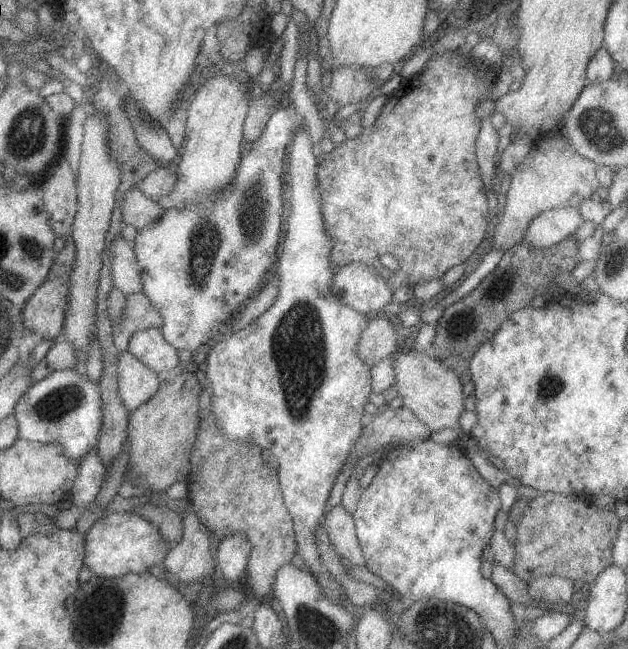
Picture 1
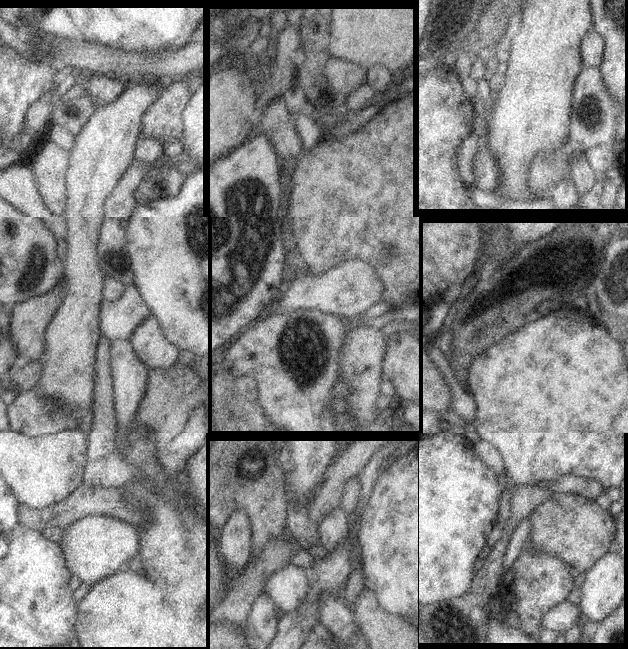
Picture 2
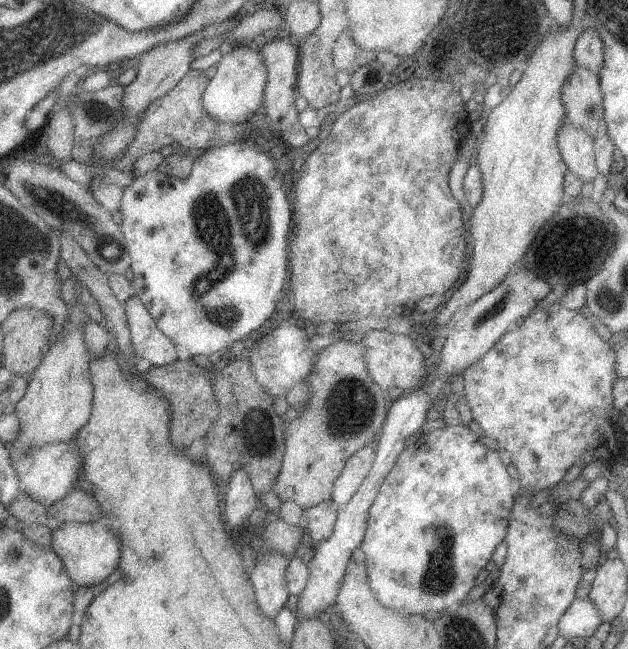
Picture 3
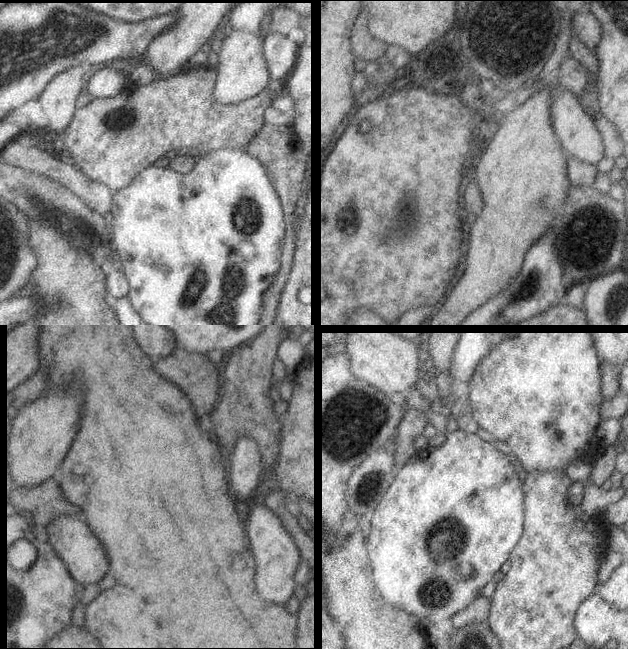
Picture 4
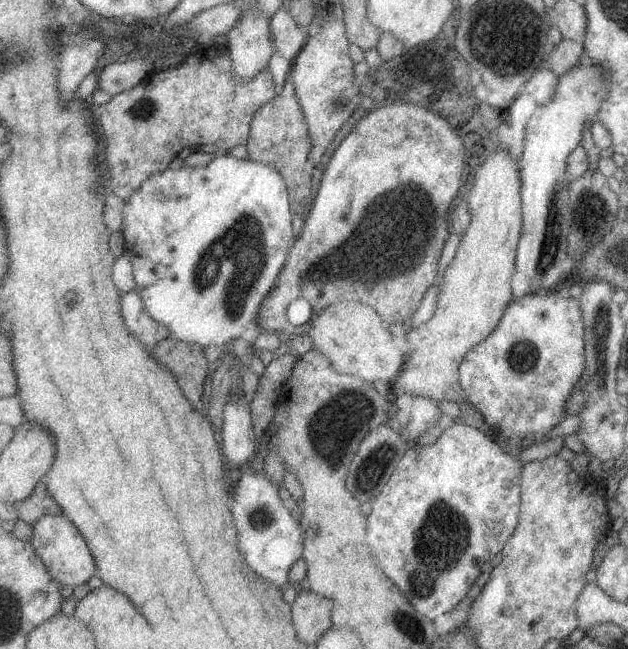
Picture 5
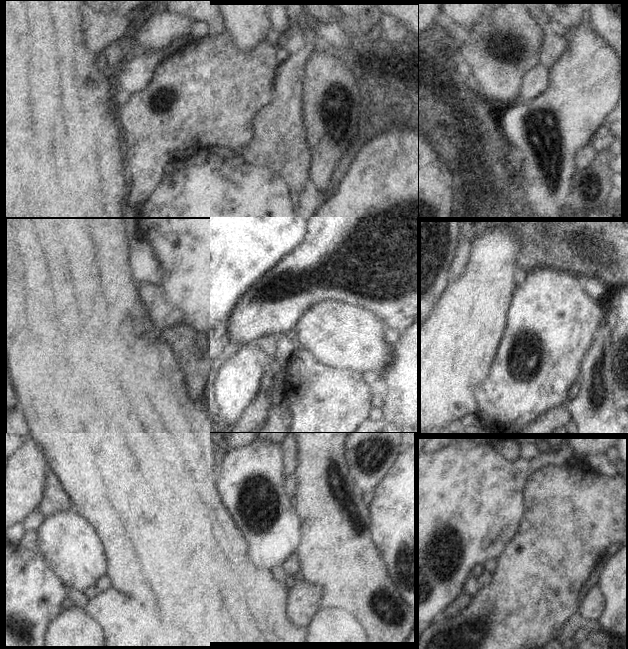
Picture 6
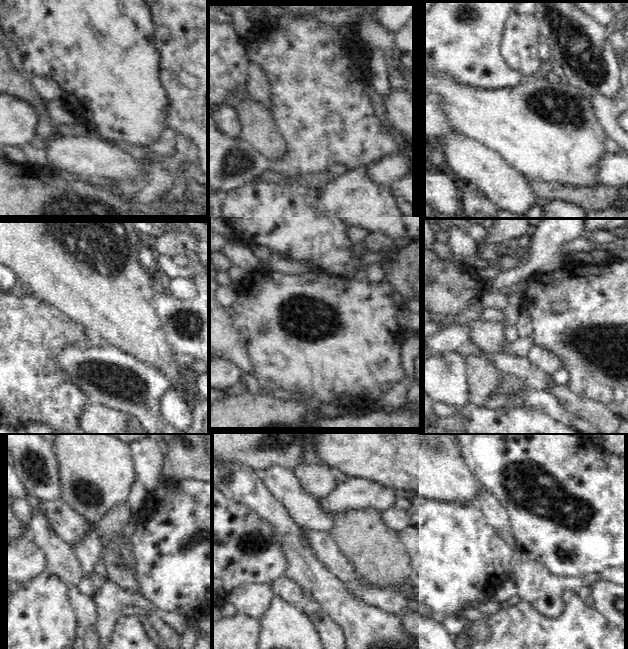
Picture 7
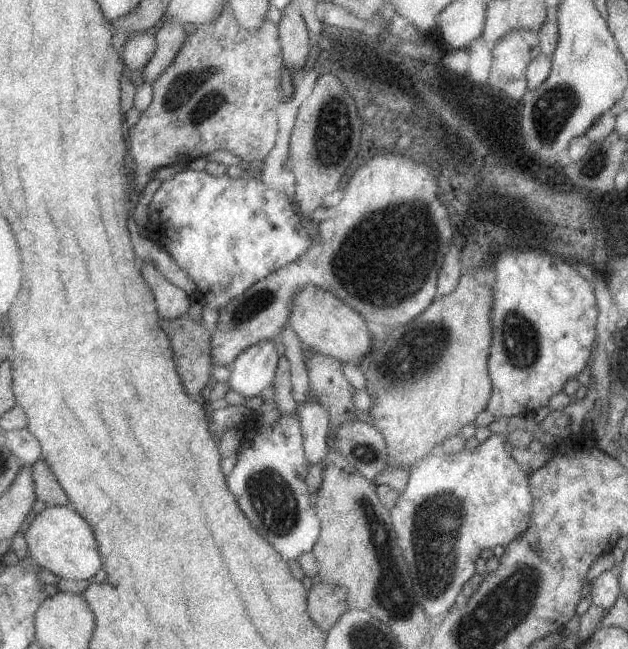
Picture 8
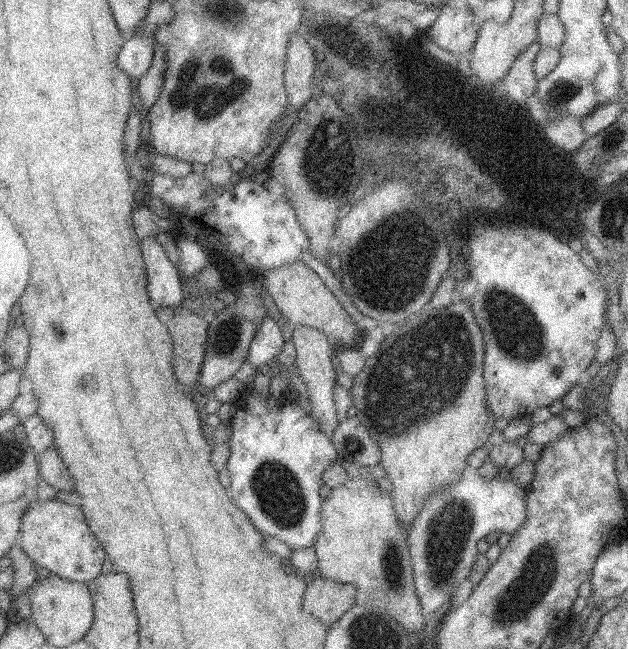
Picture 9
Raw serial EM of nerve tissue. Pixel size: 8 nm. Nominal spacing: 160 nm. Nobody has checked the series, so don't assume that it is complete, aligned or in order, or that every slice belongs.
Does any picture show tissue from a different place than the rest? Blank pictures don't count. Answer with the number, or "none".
7

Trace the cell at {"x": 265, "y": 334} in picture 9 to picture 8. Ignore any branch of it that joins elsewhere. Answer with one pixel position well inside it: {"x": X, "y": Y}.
{"x": 255, "y": 369}

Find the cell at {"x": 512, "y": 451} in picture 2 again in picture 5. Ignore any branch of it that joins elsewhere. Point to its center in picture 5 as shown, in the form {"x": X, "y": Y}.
{"x": 523, "y": 399}

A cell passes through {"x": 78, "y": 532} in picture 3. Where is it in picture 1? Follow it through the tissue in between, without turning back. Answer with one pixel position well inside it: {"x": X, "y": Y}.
{"x": 120, "y": 543}

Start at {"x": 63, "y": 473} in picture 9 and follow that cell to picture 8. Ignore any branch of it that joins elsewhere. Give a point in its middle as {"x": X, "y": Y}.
{"x": 48, "y": 488}

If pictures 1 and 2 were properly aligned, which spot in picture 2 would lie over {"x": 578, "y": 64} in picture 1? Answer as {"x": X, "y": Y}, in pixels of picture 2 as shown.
{"x": 575, "y": 56}

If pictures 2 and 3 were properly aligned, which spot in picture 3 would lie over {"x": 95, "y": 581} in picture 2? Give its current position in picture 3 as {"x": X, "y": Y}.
{"x": 99, "y": 583}

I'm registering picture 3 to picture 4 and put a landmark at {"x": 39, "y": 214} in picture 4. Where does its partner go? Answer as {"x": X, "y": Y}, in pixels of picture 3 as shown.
{"x": 43, "y": 211}

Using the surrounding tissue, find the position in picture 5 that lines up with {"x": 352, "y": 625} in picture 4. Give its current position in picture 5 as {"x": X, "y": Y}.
{"x": 345, "y": 617}

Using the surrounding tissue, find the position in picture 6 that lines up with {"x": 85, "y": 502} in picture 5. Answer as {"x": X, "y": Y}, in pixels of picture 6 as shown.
{"x": 93, "y": 500}

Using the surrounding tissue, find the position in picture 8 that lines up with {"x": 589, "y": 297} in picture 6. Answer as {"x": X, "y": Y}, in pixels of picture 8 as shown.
{"x": 584, "y": 294}

